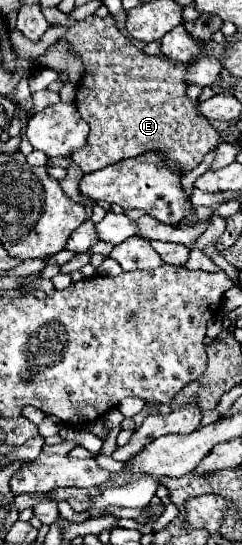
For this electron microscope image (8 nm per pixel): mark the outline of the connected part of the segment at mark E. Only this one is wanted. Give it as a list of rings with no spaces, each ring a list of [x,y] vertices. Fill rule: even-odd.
[[[88,16],[86,20],[70,24],[70,30],[64,36],[66,42],[74,46],[78,56],[84,60],[86,76],[80,82],[78,94],[76,94],[76,108],[84,122],[90,126],[88,140],[78,152],[72,152],[72,160],[82,168],[82,172],[96,172],[100,168],[106,168],[118,160],[134,158],[144,152],[160,150],[168,158],[168,166],[180,168],[182,172],[188,172],[196,168],[202,158],[218,146],[218,132],[208,124],[204,116],[198,116],[198,100],[190,100],[186,96],[188,84],[186,84],[186,68],[188,64],[172,62],[166,56],[148,56],[142,50],[138,50],[128,36],[124,36],[116,20],[112,16],[100,18],[100,16]]]

